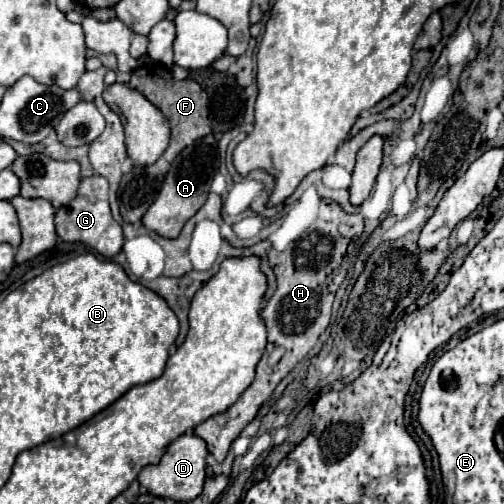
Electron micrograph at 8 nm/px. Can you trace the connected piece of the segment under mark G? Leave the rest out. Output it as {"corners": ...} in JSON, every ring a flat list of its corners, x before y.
{"corners":[[103,176,83,178,75,200,71,200,71,204,65,204,55,212,55,230,57,230,57,236,65,242,83,242,85,246,95,248,105,258,113,258,123,246,123,232,121,232,121,226,111,216,107,190,109,190,109,184]]}

